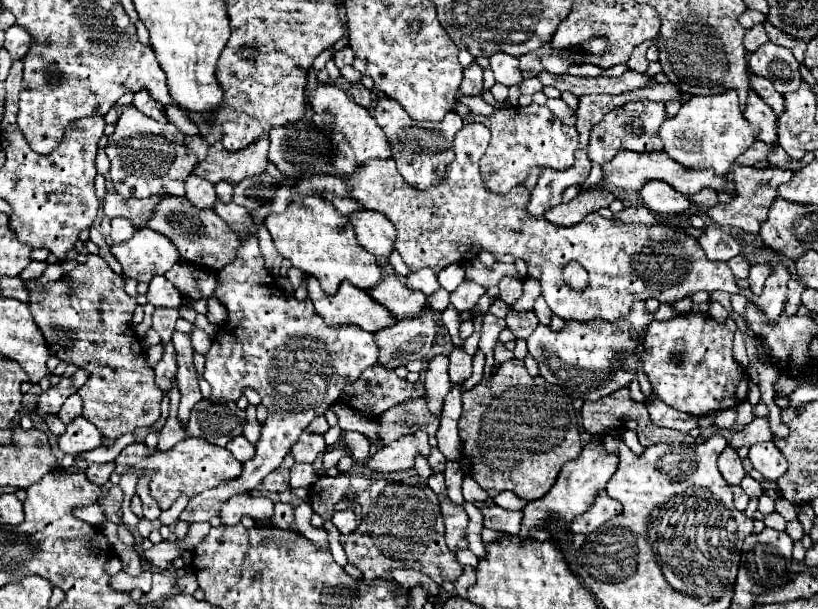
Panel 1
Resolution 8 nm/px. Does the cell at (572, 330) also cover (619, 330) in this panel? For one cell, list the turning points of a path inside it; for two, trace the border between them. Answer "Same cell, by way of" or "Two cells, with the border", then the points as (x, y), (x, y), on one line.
Same cell, by way of (582, 329), (604, 343)

